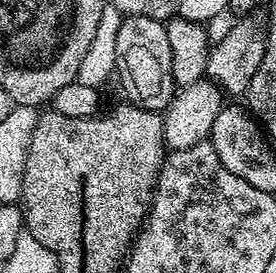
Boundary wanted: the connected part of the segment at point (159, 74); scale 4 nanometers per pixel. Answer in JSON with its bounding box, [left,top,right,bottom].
[116,16,176,112]

